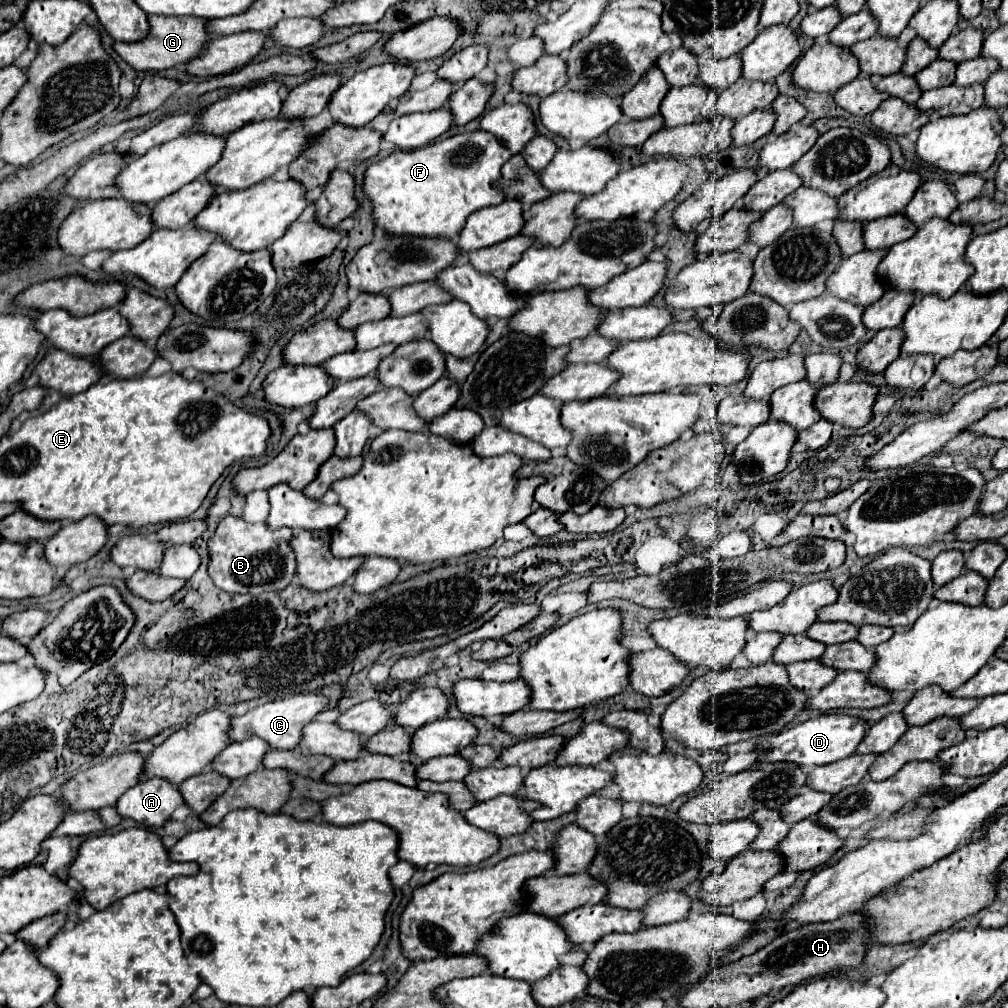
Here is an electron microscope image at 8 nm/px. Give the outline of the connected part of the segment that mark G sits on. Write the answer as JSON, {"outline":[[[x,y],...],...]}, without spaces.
{"outline":[[[148,16],[150,22],[150,32],[144,40],[138,42],[114,42],[114,52],[130,64],[134,70],[144,70],[144,72],[158,72],[158,70],[168,70],[172,66],[184,64],[186,60],[192,60],[204,50],[204,44],[210,40],[206,34],[206,26],[202,18],[192,18],[192,16]]]}

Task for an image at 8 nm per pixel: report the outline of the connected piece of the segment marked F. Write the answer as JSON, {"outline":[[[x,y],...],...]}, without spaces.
{"outline":[[[474,130],[474,132],[464,132],[456,134],[444,140],[438,140],[434,144],[422,146],[418,150],[410,152],[392,152],[390,156],[382,158],[380,162],[372,164],[366,170],[364,178],[364,188],[372,200],[374,206],[374,220],[376,226],[382,226],[386,234],[408,234],[408,236],[442,236],[442,238],[458,238],[460,228],[464,228],[464,220],[484,208],[484,206],[496,206],[506,200],[504,192],[496,188],[494,184],[502,178],[500,168],[504,162],[510,158],[510,150],[496,140],[486,130]]]}

